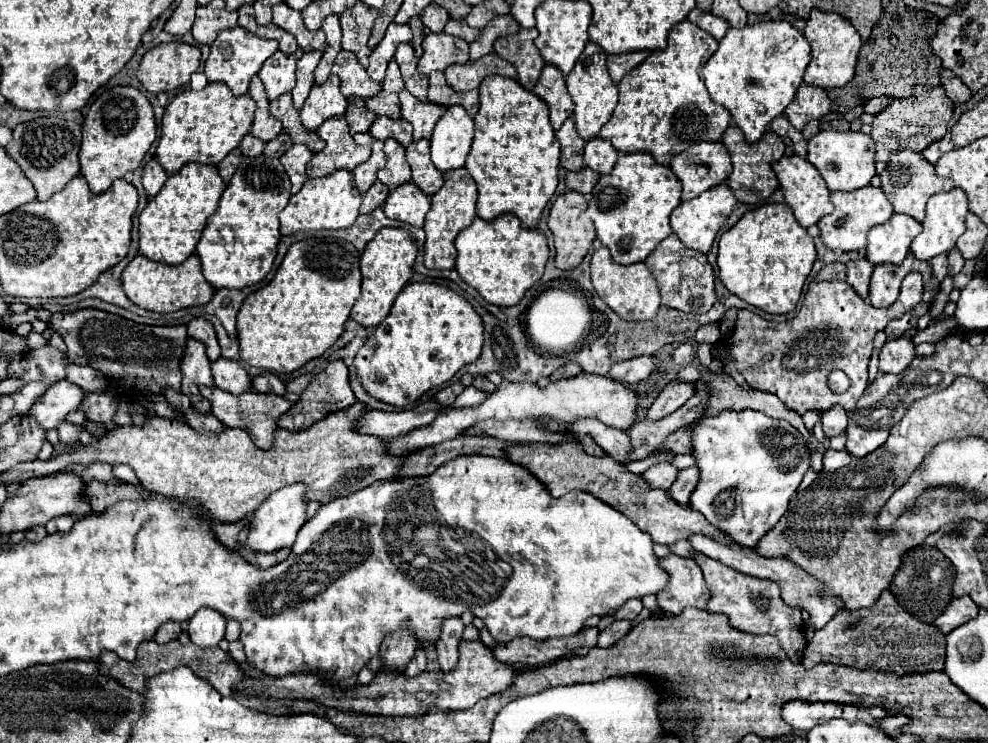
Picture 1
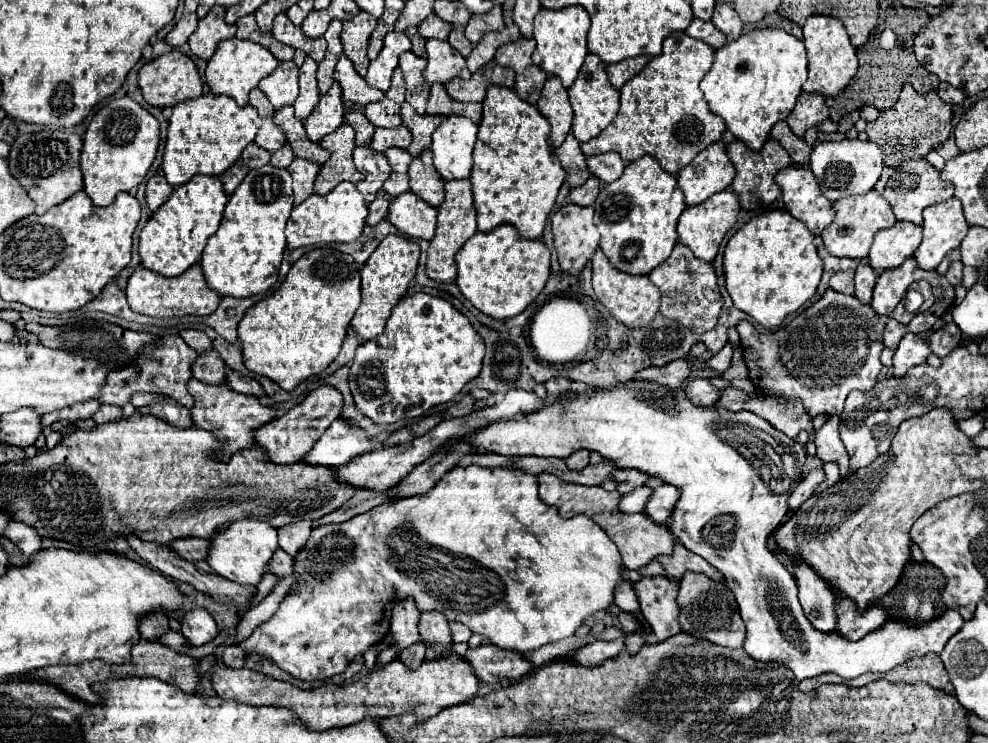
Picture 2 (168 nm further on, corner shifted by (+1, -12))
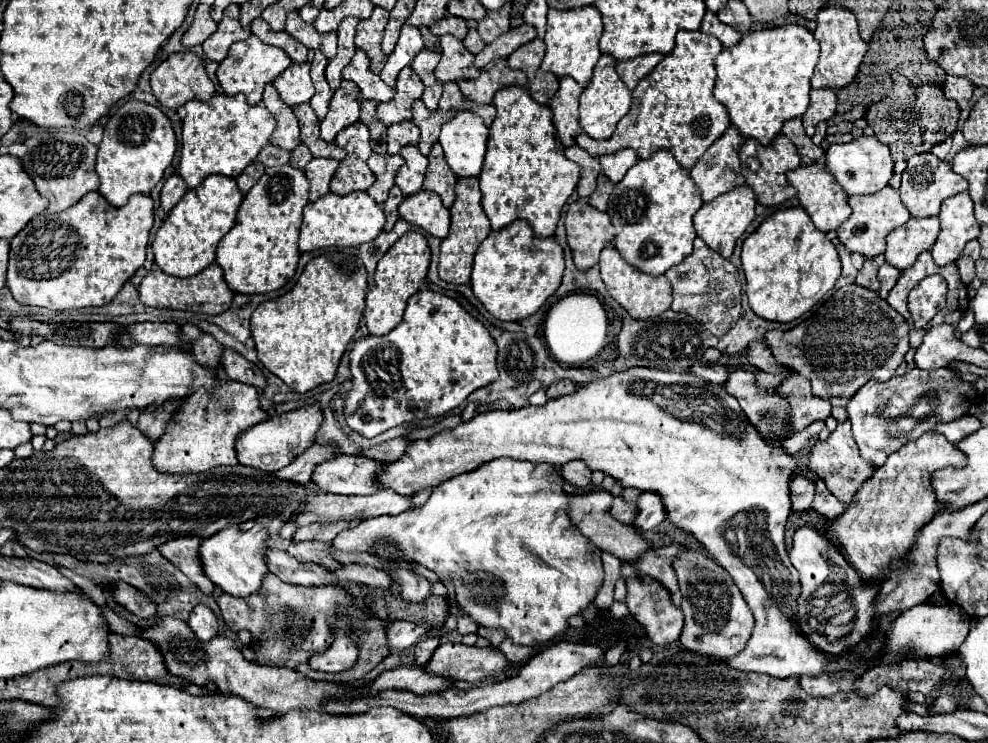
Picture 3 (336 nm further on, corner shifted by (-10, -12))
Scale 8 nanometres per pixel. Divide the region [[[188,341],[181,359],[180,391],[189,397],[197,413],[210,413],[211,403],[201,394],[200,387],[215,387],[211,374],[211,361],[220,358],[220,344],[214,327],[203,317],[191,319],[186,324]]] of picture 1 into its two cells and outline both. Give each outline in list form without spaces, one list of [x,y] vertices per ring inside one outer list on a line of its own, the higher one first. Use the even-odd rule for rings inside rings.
[[[203,317],[191,319],[186,324],[188,337],[194,338],[197,341],[203,342],[206,348],[206,355],[210,361],[216,361],[220,358],[220,344],[217,342],[214,327],[211,322],[208,322]]]
[[[188,337],[185,345],[184,357],[181,359],[182,374],[180,391],[189,397],[189,401],[197,413],[210,413],[211,403],[201,394],[200,387],[215,387],[211,374],[211,361],[206,355],[203,342]]]

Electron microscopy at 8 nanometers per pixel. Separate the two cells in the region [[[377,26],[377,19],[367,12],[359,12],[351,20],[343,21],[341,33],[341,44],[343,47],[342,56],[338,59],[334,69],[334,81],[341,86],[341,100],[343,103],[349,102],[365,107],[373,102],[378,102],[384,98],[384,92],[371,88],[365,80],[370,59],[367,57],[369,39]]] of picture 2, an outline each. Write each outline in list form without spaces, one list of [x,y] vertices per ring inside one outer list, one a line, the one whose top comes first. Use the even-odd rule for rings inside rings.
[[[359,12],[351,20],[343,21],[341,44],[343,53],[353,62],[356,73],[366,77],[370,59],[367,57],[369,39],[377,26],[377,19],[367,12]]]
[[[342,53],[334,69],[334,81],[341,86],[341,100],[365,107],[384,98],[384,92],[371,88],[365,77],[356,73],[353,62]]]

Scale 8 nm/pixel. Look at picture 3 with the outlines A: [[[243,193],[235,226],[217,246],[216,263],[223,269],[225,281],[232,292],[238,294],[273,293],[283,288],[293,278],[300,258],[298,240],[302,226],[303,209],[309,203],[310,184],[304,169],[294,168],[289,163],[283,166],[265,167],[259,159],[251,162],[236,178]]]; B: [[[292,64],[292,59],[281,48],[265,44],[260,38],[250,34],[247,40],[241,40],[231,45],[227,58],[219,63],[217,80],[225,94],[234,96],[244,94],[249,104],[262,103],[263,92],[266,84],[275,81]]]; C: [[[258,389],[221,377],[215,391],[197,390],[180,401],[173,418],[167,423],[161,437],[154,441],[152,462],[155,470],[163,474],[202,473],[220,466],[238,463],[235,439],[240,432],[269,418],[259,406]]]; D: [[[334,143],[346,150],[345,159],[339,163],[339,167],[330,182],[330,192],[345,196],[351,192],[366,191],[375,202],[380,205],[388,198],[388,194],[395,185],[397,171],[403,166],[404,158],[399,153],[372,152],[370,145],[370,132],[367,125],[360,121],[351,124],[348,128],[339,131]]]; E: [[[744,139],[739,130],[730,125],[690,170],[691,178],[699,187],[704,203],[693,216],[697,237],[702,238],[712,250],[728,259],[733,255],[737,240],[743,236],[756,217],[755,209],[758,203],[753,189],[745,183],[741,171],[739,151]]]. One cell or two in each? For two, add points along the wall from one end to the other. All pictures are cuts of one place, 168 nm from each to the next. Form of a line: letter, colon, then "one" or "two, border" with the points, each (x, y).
A: two, border (266, 167), (264, 172), (244, 195)
B: one
C: one
D: two, border (372, 152), (366, 159), (366, 164), (375, 179), (366, 191)
E: two, border (745, 184), (742, 183), (720, 193), (709, 201), (703, 202)

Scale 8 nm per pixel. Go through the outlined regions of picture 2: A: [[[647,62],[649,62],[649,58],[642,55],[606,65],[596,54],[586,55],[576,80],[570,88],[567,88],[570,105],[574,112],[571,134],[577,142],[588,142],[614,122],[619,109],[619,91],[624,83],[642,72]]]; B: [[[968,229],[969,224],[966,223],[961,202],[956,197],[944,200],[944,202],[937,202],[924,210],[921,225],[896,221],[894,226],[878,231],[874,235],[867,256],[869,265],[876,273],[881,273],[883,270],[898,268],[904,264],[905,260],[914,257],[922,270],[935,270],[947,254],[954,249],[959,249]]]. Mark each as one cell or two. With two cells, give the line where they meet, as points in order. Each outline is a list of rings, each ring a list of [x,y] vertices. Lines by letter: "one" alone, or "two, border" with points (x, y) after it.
A: two, border (607, 65), (605, 67), (607, 79), (619, 90)
B: two, border (921, 224), (922, 239), (915, 248), (913, 256)

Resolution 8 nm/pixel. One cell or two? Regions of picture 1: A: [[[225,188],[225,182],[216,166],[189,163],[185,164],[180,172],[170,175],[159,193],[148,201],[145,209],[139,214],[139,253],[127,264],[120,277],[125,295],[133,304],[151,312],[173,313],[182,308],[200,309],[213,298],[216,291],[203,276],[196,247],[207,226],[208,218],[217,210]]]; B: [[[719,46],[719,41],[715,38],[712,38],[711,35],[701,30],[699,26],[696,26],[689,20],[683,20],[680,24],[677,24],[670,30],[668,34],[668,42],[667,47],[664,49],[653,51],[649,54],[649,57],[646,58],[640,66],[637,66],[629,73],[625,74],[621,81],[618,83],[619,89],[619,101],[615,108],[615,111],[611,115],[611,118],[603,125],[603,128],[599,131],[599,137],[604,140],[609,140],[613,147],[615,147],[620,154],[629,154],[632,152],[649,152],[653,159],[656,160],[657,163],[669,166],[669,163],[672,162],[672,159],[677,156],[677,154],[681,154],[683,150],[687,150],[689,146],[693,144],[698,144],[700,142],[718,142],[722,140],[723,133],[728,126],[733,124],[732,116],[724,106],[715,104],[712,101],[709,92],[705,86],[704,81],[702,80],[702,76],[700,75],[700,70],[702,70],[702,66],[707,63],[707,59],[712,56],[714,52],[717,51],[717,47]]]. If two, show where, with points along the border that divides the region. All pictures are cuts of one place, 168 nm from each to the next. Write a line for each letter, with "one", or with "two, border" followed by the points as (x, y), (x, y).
A: two, border (139, 253), (157, 262), (160, 261), (172, 265), (182, 262), (191, 253), (195, 253)
B: one

